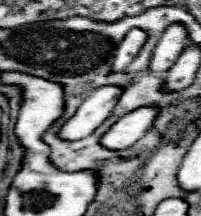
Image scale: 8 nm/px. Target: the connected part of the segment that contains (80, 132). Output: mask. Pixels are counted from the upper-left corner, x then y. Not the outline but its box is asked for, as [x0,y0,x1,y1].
[57,86,121,140]

